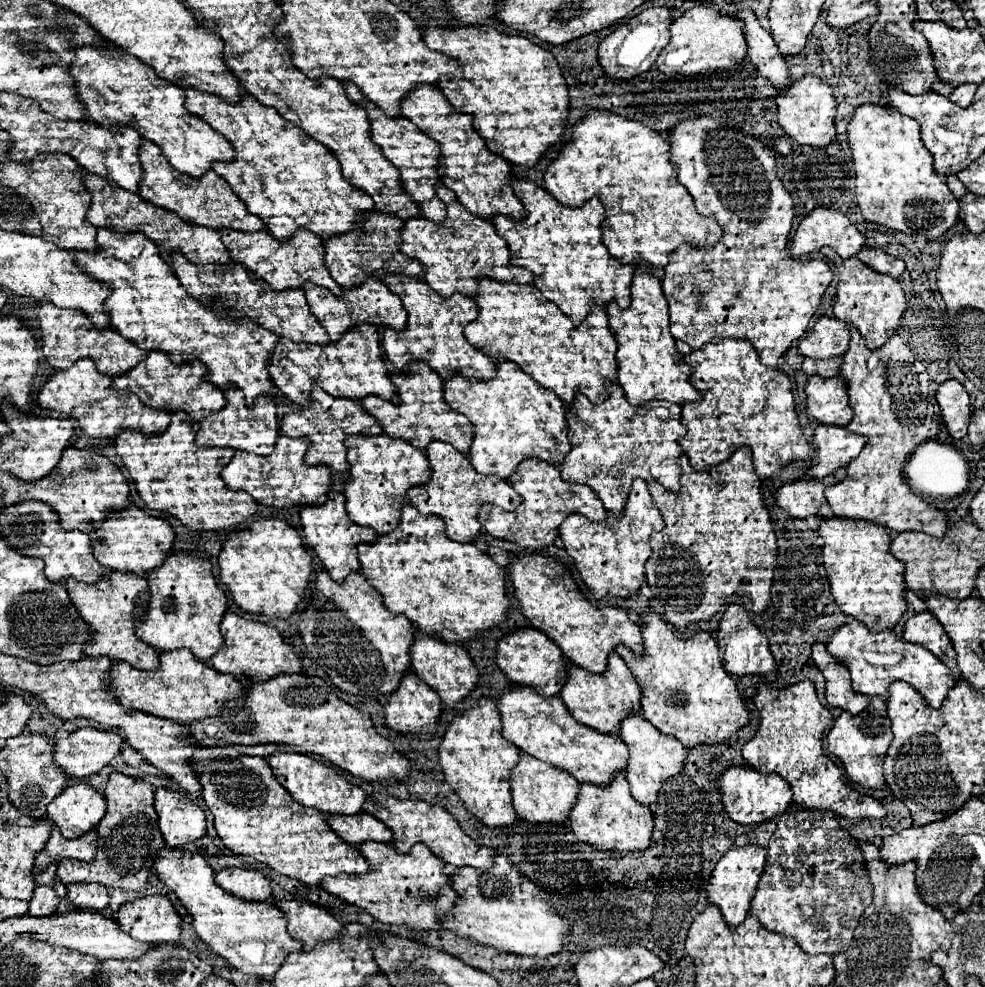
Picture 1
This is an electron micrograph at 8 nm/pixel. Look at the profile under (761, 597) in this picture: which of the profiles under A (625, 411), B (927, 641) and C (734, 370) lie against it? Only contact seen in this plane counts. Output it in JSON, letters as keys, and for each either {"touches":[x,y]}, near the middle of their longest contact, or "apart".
{"A":{"touches":[679,480]},"B":"apart","C":{"touches":[724,461]}}

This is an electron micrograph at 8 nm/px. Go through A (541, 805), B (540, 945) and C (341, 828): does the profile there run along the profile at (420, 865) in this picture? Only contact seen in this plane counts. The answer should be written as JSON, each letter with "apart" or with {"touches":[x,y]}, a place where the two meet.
{"A":"apart","B":{"touches":[453,905]},"C":{"touches":[376,841]}}

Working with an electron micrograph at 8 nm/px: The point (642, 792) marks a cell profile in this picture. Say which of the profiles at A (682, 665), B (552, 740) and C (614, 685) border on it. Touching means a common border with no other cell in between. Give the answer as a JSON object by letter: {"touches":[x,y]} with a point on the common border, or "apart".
{"A":{"touches":[663,733]},"B":{"touches":[628,751]},"C":{"touches":[624,719]}}

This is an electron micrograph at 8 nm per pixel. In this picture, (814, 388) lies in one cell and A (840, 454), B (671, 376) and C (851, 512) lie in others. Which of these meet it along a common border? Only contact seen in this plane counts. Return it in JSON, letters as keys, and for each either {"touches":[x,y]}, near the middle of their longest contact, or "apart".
{"A":{"touches":[832,424]},"B":"apart","C":{"touches":[848,398]}}

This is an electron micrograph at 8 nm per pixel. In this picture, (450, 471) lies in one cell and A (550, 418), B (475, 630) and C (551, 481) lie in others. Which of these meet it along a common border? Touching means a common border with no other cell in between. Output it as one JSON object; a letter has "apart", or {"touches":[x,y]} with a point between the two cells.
{"A":{"touches":[484,474]},"B":{"touches":[441,520]},"C":{"touches":[500,506]}}

